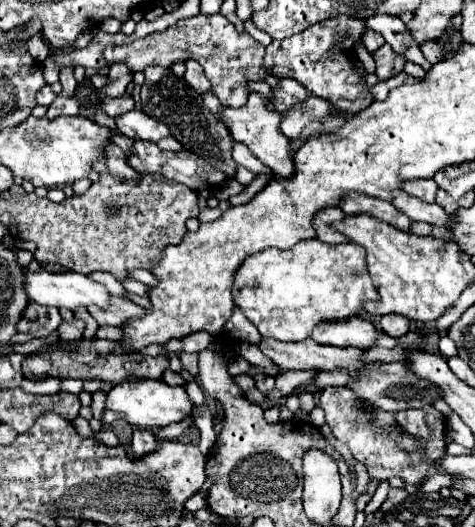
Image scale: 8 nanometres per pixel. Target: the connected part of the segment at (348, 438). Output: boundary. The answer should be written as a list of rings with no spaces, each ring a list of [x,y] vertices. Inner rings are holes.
[[[329,385],[321,393],[321,407],[325,411],[327,425],[331,427],[331,431],[335,433],[335,437],[349,447],[349,451],[353,453],[353,457],[367,467],[367,471],[371,473],[371,477],[375,477],[379,481],[385,481],[385,479],[391,479],[391,477],[397,475],[397,477],[405,479],[409,485],[419,485],[423,479],[427,479],[429,477],[427,463],[419,461],[417,455],[401,451],[393,441],[381,437],[383,425],[395,425],[395,413],[379,411],[377,417],[375,417],[375,423],[373,423],[373,419],[367,413],[363,413],[363,411],[359,411],[359,409],[353,407],[353,399],[355,399],[355,393],[349,387],[337,389],[337,387]],[[363,417],[365,417],[365,431],[363,431]]]

